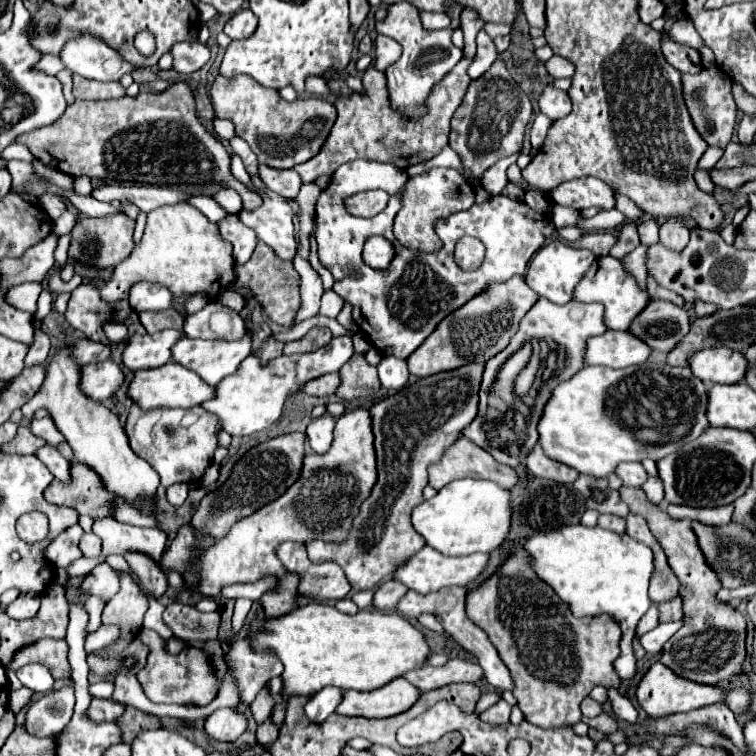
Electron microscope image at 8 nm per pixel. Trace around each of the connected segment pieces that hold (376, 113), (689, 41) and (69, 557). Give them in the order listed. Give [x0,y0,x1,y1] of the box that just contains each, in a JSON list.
[[294,58,471,183],[669,18,703,50],[45,524,83,566]]

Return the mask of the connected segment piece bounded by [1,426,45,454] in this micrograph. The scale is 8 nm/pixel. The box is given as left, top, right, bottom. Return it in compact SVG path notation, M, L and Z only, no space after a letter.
M21 426L17 436L9 444L1 446L1 452L9 452L9 454L35 454L37 448L43 448L43 446L45 446L45 440L33 436L27 426Z

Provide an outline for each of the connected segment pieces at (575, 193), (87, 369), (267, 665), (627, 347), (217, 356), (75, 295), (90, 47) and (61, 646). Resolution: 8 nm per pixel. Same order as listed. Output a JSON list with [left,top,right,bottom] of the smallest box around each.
[[549,178,613,208],[79,360,123,400],[223,636,283,710],[585,330,651,368],[171,332,251,386],[65,284,131,344],[59,38,137,82],[7,640,69,680]]

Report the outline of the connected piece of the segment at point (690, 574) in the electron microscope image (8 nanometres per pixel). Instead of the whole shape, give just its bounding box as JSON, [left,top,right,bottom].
[621,488,745,684]

